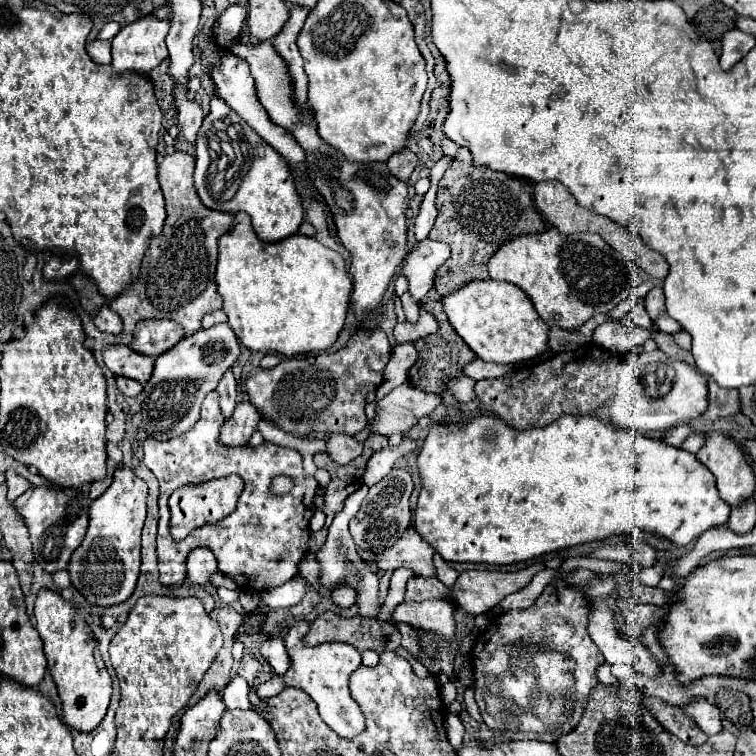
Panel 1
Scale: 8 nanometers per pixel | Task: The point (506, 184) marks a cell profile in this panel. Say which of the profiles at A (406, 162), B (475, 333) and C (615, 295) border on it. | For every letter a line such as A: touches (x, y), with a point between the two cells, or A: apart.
A: apart
B: touches (465, 284)
C: touches (506, 242)

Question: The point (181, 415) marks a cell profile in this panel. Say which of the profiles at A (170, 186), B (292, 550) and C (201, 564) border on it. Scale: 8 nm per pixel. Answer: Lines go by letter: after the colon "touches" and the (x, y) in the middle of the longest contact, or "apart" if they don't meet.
A: touches (194, 332)
B: touches (185, 430)
C: apart

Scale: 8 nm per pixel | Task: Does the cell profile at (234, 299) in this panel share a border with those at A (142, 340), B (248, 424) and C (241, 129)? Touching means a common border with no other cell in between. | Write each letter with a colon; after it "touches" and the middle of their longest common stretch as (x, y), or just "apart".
A: apart
B: apart
C: touches (256, 233)

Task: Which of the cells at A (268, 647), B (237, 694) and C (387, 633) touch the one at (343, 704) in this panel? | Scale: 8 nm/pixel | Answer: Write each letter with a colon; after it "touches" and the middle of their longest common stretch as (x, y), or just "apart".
A: touches (288, 656)
B: apart
C: touches (328, 641)

